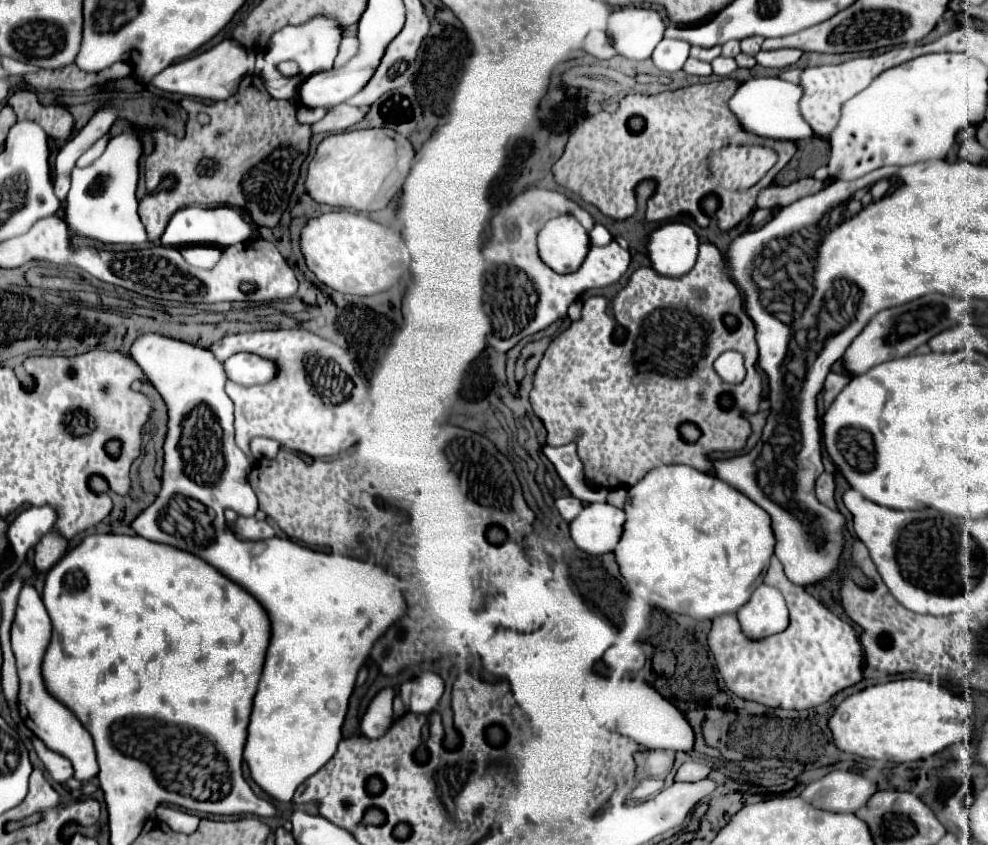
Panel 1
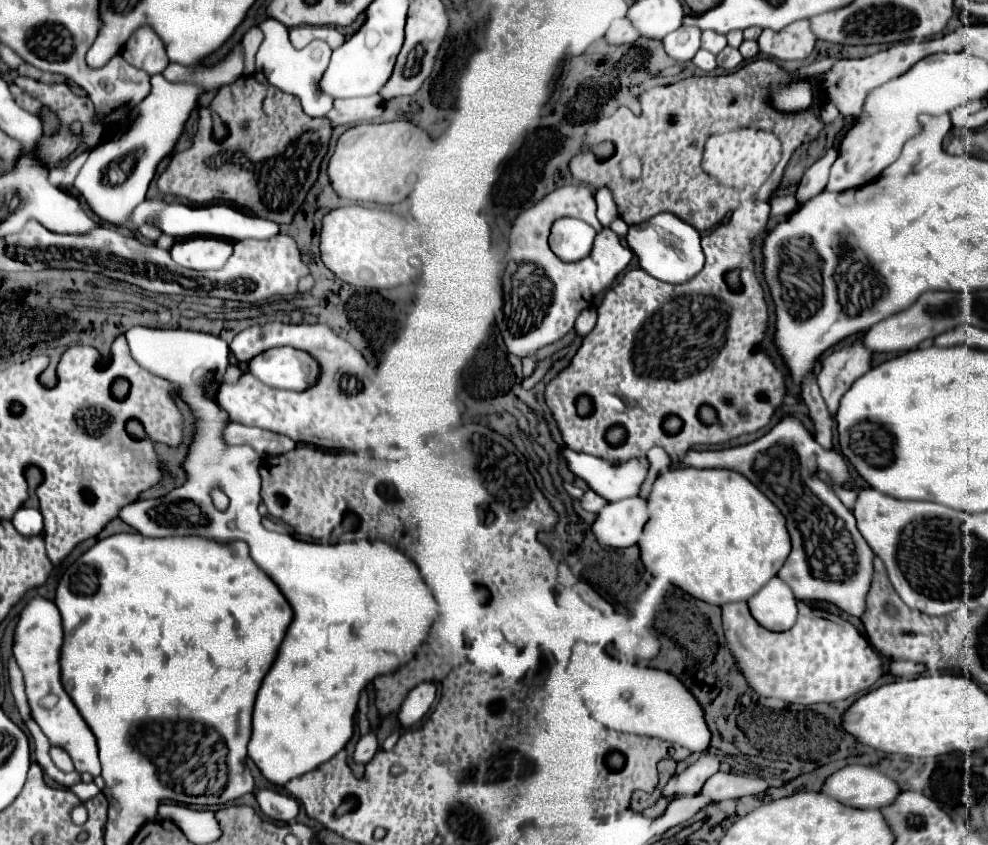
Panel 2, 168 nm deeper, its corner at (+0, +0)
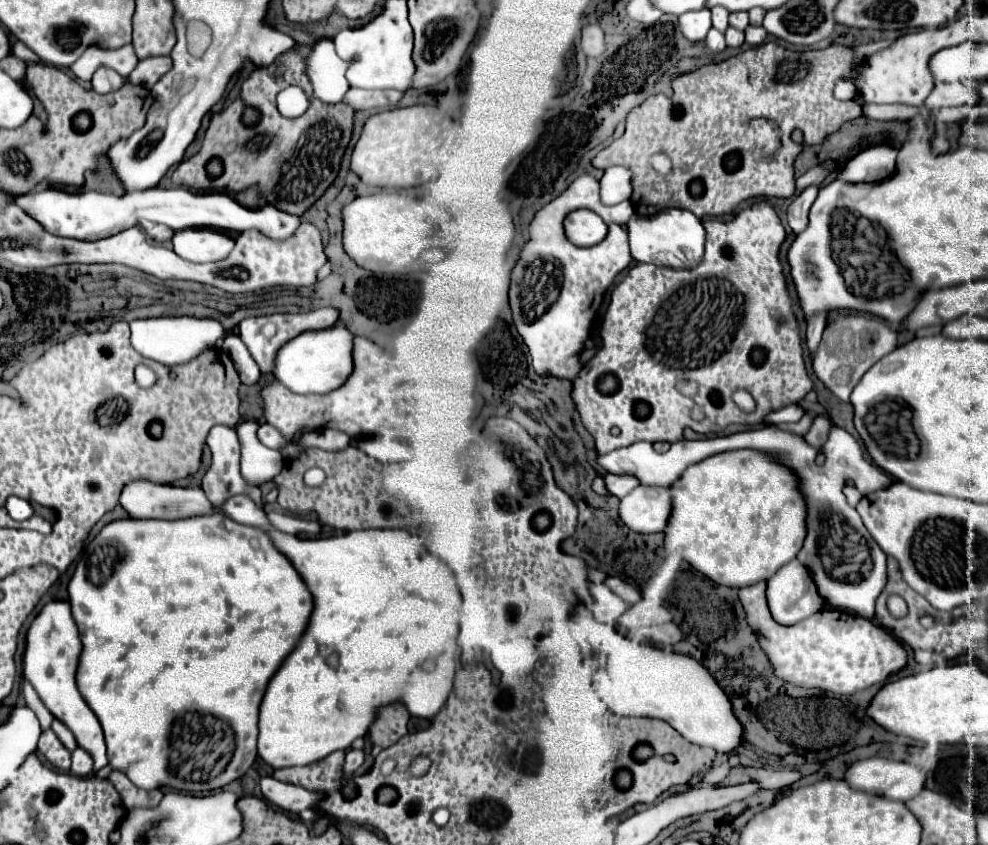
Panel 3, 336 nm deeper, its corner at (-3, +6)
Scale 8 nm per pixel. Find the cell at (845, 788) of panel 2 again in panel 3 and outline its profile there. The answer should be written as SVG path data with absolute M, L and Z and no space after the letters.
M873 756L853 762L845 772L845 780L857 790L907 802L925 788L927 776L919 766Z

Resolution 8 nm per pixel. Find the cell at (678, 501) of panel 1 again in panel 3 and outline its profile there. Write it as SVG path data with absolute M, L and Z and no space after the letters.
M729 450L701 460L673 484L673 516L665 528L665 548L671 554L681 554L693 568L723 586L743 588L769 580L799 554L807 536L807 504L799 484L801 478L767 452Z

